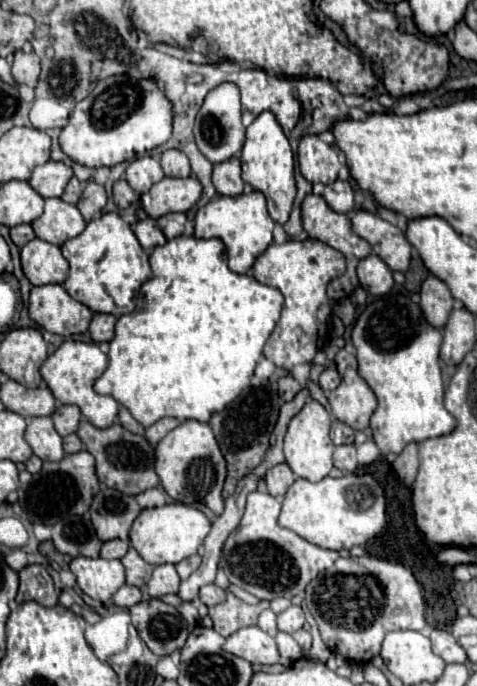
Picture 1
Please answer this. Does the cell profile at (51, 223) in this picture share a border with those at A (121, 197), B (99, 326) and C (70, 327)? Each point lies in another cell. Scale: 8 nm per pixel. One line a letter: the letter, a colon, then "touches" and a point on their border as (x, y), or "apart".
A: apart
B: apart
C: apart

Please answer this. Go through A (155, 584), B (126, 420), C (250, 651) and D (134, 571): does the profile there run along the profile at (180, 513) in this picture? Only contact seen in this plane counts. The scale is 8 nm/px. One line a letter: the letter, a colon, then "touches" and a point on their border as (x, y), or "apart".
A: touches (165, 563)
B: apart
C: apart
D: touches (142, 557)

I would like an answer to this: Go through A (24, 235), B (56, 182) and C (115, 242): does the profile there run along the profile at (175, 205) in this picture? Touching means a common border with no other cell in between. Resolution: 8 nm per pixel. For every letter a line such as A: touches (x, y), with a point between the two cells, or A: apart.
A: apart
B: apart
C: apart

